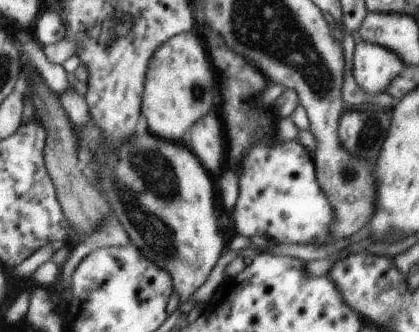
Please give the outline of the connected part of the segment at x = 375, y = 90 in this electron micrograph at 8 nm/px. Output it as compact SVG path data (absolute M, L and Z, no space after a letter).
M358 41L352 51L352 77L360 90L368 95L388 93L392 81L403 73L402 61L388 49Z

